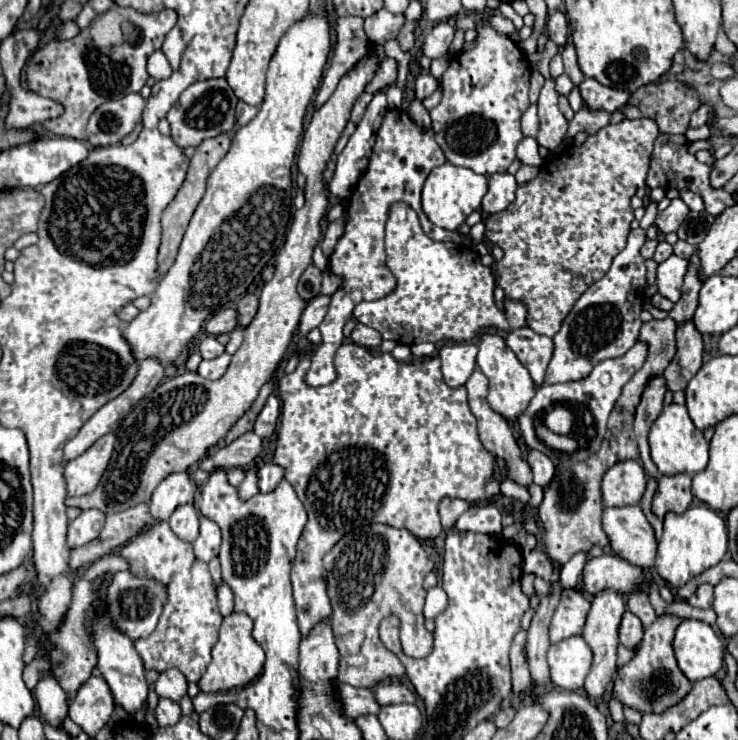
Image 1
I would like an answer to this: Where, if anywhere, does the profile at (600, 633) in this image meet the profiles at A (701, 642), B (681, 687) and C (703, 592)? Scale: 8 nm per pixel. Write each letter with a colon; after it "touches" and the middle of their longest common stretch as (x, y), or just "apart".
A: apart
B: touches (613, 679)
C: apart

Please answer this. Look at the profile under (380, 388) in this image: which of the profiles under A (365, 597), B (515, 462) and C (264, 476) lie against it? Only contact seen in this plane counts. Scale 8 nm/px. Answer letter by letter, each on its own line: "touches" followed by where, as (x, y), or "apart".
A: touches (341, 538)
B: touches (477, 426)
C: touches (280, 466)

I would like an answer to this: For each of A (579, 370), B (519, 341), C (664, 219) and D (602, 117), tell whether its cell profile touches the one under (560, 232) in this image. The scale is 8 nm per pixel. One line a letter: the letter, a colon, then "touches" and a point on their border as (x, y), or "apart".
A: touches (592, 283)
B: touches (539, 332)
C: apart
D: touches (598, 130)

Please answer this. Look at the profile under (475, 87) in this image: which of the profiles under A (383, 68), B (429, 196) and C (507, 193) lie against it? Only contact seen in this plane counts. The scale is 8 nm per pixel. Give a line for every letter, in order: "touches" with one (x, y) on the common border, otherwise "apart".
A: apart
B: touches (466, 168)
C: touches (497, 172)

